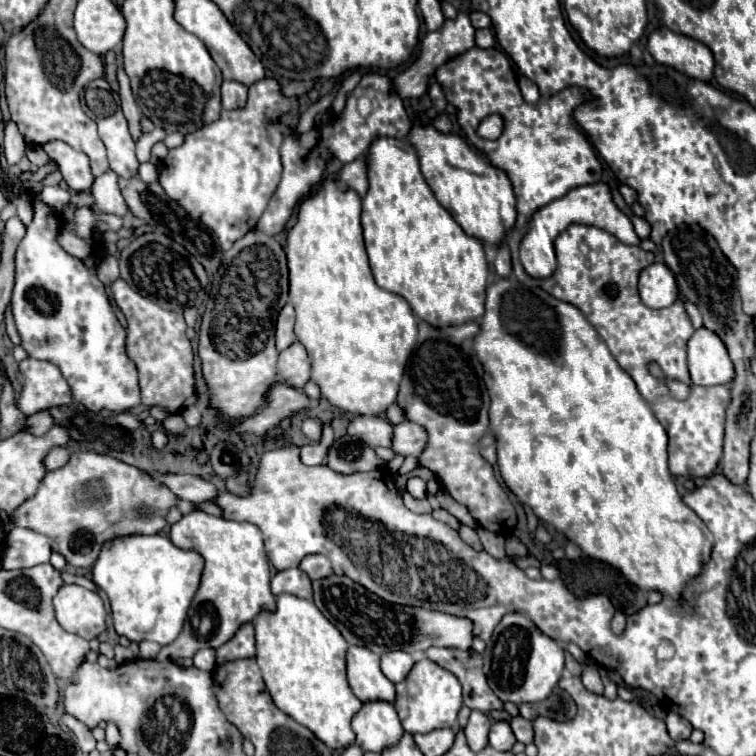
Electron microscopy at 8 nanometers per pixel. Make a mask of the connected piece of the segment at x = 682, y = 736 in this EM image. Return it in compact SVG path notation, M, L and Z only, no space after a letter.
M675 712L667 714L665 724L667 724L667 732L669 732L669 736L673 740L687 740L691 736L693 726L685 718L681 718L679 714L675 714Z

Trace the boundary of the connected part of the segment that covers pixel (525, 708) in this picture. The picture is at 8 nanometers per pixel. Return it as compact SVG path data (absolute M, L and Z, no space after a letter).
M555 686L553 694L547 700L537 702L537 704L521 704L519 712L527 720L535 720L537 716L545 716L545 718L551 718L557 722L565 722L577 714L577 706L573 704L571 696L565 690Z

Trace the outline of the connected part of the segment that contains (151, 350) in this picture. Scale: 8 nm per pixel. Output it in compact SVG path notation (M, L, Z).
M121 278L113 282L111 290L115 304L127 318L127 354L139 370L141 404L147 408L161 406L167 412L177 414L185 400L195 392L195 354L189 338L185 336L187 326L183 316L159 308L153 300L133 292Z

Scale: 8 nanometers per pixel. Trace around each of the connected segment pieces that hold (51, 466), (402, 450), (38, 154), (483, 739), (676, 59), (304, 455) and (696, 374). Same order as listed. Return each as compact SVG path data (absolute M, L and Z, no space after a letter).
M55 448L55 450L51 450L47 454L47 458L45 458L47 470L57 470L57 468L65 466L69 462L69 456L71 456L69 448Z
M401 422L395 426L393 434L393 450L401 456L415 456L419 458L427 444L427 432L415 422Z
M33 144L27 146L27 156L29 156L29 158L33 160L33 164L37 164L37 166L49 164L49 158L41 152L41 148L37 148L37 146L33 146Z
M471 710L471 716L469 716L469 722L465 726L465 736L467 736L467 744L471 750L479 752L483 750L489 742L487 742L487 734L489 734L489 728L491 728L491 718L481 712L481 710Z
M661 26L649 34L647 48L659 64L677 68L691 78L707 82L713 76L715 60L711 50L703 42L677 34L667 26Z
M309 444L301 448L301 462L307 466L315 466L315 464L323 464L327 456L327 448L321 444Z
M707 328L695 330L689 340L689 372L693 384L713 386L733 380L733 362L723 340Z

